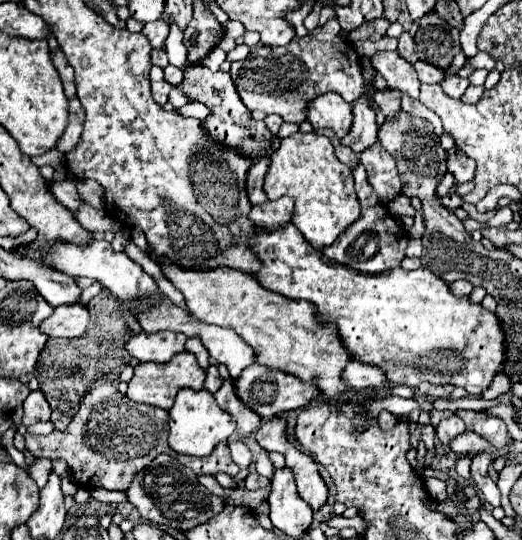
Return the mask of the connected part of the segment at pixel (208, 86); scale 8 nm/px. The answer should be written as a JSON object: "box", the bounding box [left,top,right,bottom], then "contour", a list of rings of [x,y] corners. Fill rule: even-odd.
{"box":[177,65,269,159],"contour":[[[195,65],[195,67],[187,67],[183,71],[183,81],[177,85],[187,97],[191,97],[193,101],[199,101],[203,105],[207,105],[213,115],[209,115],[203,125],[207,127],[209,135],[225,145],[225,147],[233,147],[233,149],[241,149],[241,153],[249,153],[249,157],[261,159],[263,155],[269,153],[269,129],[265,129],[263,121],[255,121],[251,117],[251,111],[245,109],[245,105],[241,105],[241,99],[237,97],[237,91],[233,89],[233,81],[229,77],[229,73],[225,71],[209,71],[205,65]]]}

